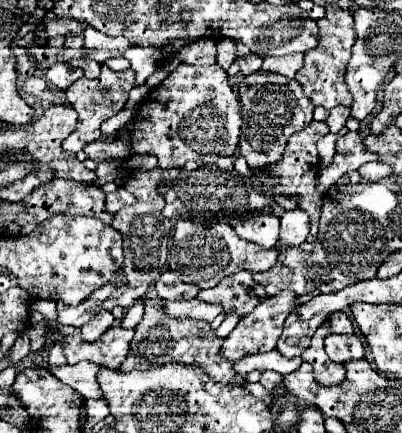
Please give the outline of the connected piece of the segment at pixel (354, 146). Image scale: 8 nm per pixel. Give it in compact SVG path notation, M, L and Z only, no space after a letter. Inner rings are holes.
M347 132L345 136L341 136L337 140L337 154L335 154L333 162L325 170L321 170L317 190L327 192L343 174L357 170L359 166L363 166L365 162L371 162L371 160L377 160L377 154L369 152L363 146L359 132Z

